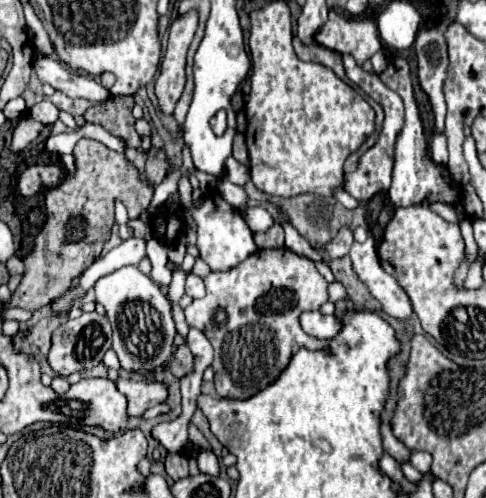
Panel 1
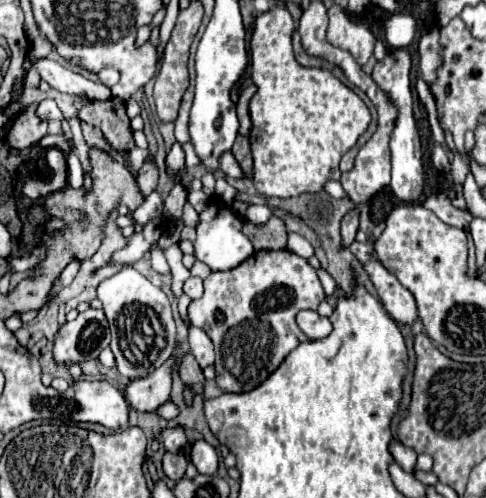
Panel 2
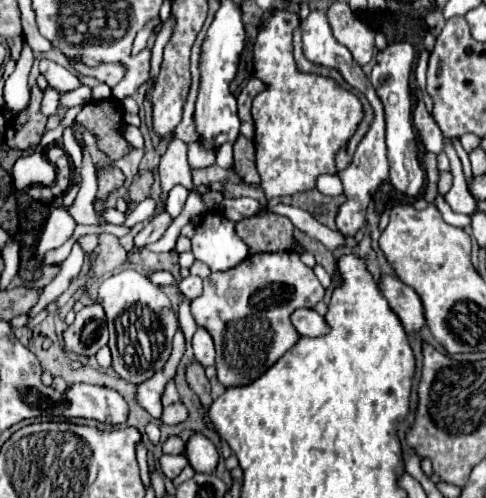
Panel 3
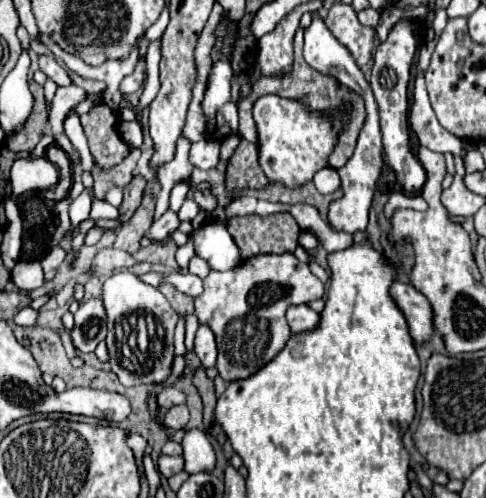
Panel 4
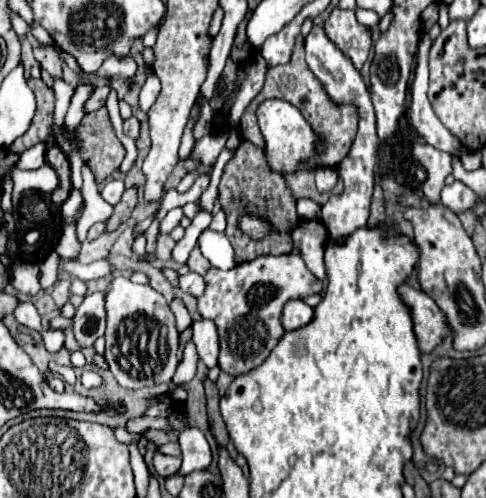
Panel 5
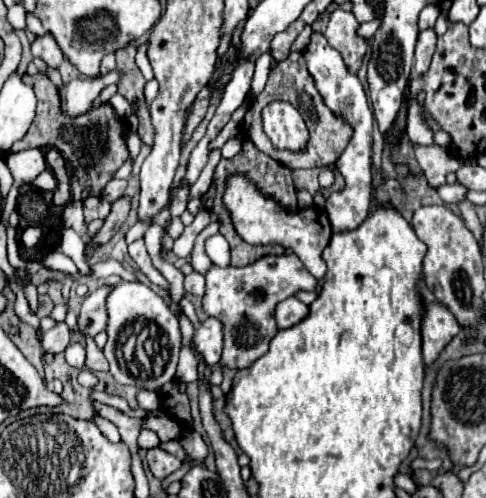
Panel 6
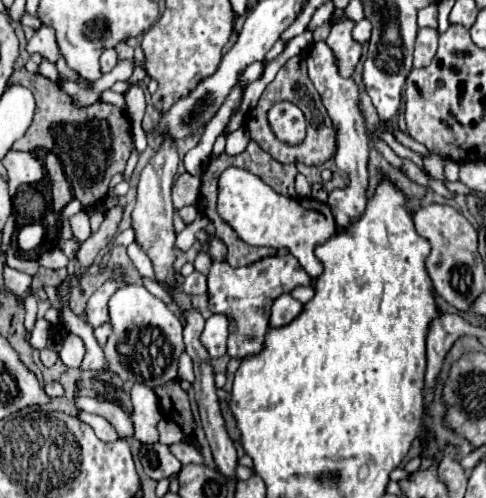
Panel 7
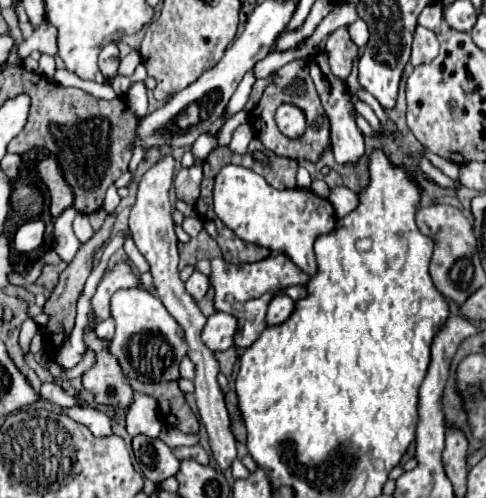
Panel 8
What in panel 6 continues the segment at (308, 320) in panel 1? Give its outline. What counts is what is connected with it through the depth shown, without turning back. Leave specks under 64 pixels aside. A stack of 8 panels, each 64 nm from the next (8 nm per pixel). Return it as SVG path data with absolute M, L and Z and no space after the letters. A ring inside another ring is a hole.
M286 298L276 308L276 322L278 322L278 328L282 328L282 330L292 328L306 316L308 316L308 306L302 304L298 298Z

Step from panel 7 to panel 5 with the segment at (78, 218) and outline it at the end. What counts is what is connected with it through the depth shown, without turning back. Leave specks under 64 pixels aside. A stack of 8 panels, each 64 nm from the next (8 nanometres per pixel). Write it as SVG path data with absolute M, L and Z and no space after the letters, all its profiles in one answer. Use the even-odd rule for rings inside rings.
M72 190L70 196L68 196L68 200L62 204L62 214L66 218L66 224L70 224L72 220L78 218L80 204L82 204L82 192L80 190Z

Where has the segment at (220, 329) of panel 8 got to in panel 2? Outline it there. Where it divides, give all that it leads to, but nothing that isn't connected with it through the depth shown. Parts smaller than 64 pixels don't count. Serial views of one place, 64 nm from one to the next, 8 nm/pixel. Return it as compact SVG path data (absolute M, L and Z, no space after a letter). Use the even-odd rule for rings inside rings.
M190 326L188 328L188 342L190 342L190 352L194 354L200 368L214 364L214 346L212 346L212 340L206 336L204 330Z

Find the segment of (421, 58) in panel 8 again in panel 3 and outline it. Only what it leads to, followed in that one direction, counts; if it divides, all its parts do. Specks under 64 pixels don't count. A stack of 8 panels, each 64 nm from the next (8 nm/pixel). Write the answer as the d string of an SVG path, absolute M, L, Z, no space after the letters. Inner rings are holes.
M418 92L418 106L414 110L414 124L420 132L420 138L422 138L422 144L428 152L442 152L444 150L444 134L440 132L438 124L434 122L434 118L428 114L422 98L420 98L420 92Z

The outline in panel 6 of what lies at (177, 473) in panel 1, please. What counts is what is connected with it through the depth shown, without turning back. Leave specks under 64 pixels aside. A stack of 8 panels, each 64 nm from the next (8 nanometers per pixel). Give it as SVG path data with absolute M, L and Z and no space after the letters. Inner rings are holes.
M160 448L148 450L146 460L148 460L148 466L150 466L152 474L156 478L160 478L160 480L164 480L166 476L170 476L172 472L176 472L182 466L182 462L176 456L172 456L172 454L168 454L168 452L160 450Z

